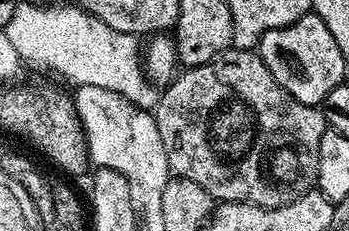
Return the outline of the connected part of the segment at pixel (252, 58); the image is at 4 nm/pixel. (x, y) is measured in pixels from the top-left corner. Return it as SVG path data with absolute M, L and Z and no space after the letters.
M232 47L226 49L224 53L216 55L209 63L184 68L162 90L159 105L153 110L153 116L157 131L161 135L161 143L163 144L163 150L167 156L167 162L169 163L172 174L176 177L193 179L193 183L197 183L197 187L203 187L216 202L244 201L257 207L276 209L282 205L289 204L291 201L295 201L303 193L312 192L313 186L318 182L321 135L328 129L327 120L323 117L323 110L314 105L301 103L297 99L289 96L277 83L277 79L273 79L269 67L265 67L265 63L259 57L258 52Z

